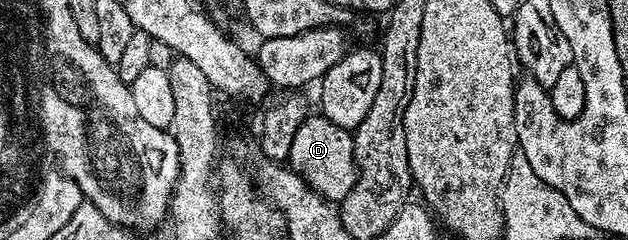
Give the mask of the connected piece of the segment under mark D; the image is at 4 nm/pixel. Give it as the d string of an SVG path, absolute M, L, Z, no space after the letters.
M320 115L306 116L305 121L295 131L295 139L291 139L291 155L288 164L294 173L298 173L304 184L321 197L339 203L355 187L357 164L355 163L355 147L353 133L343 127L335 127L331 119Z

